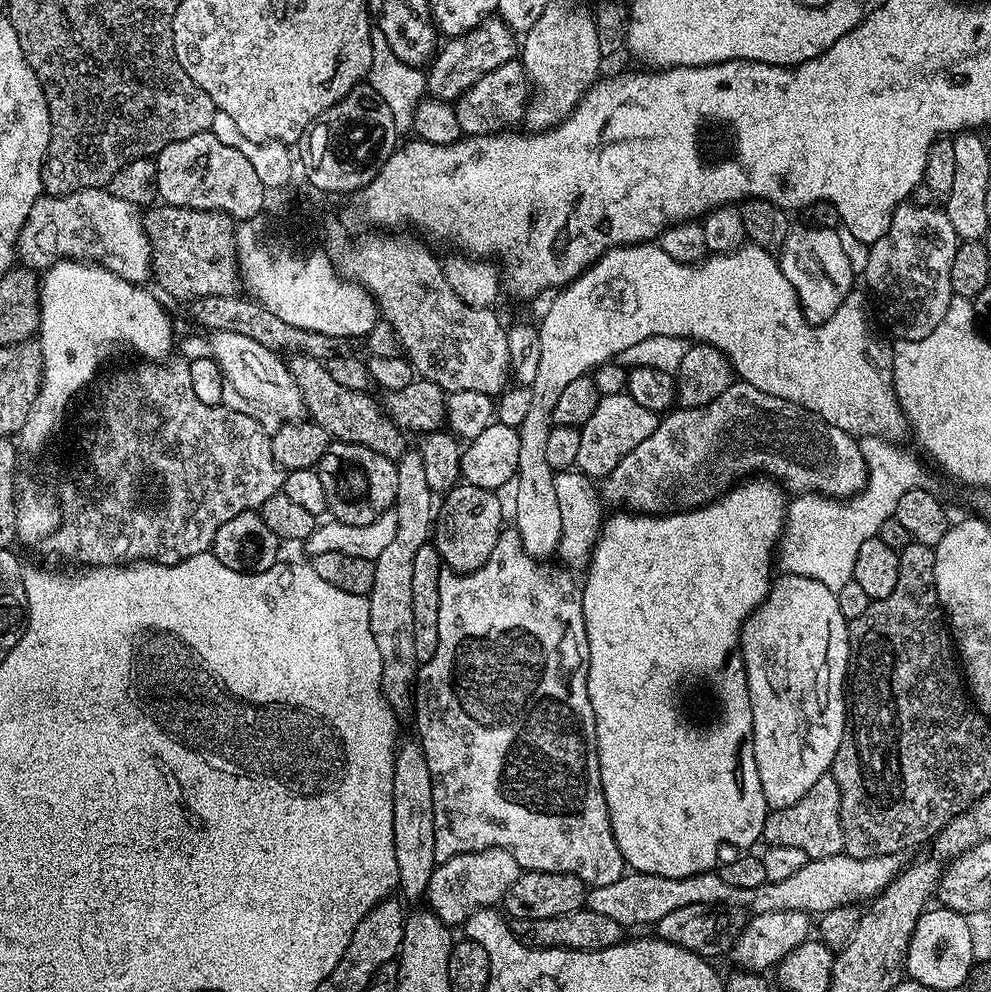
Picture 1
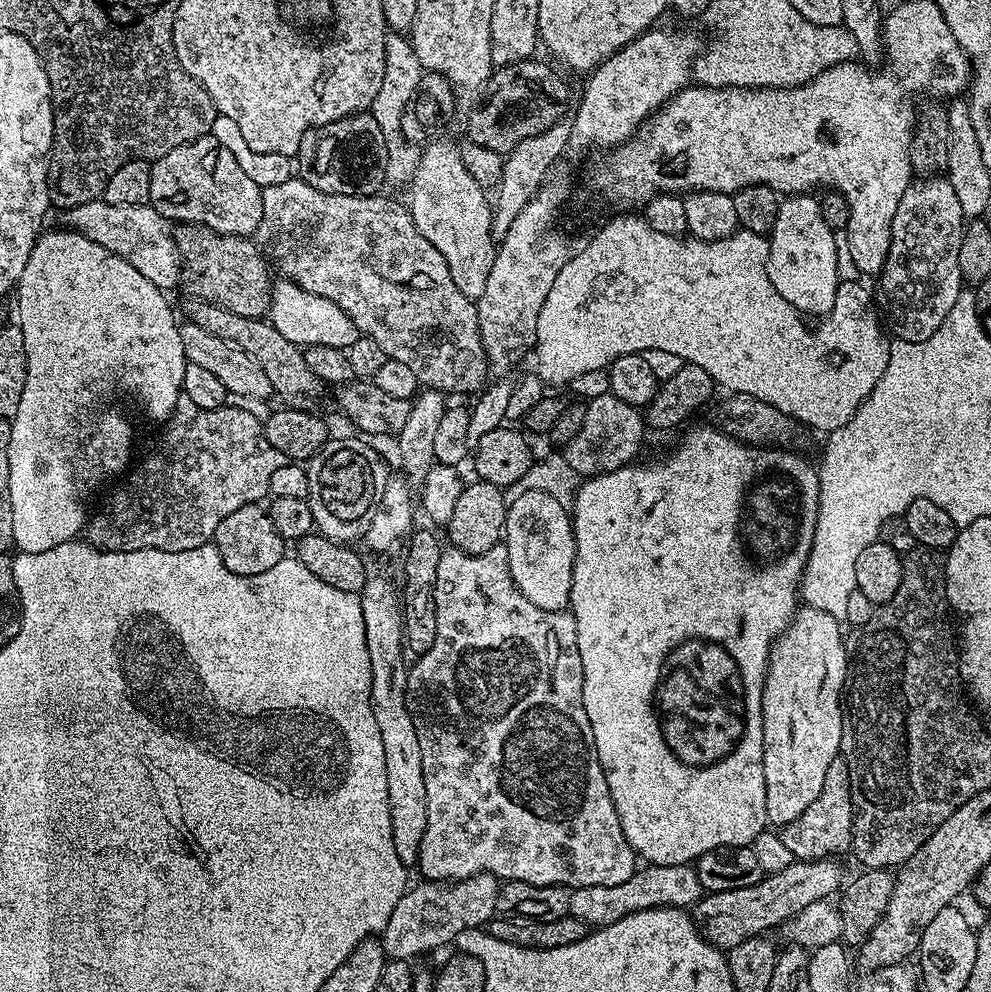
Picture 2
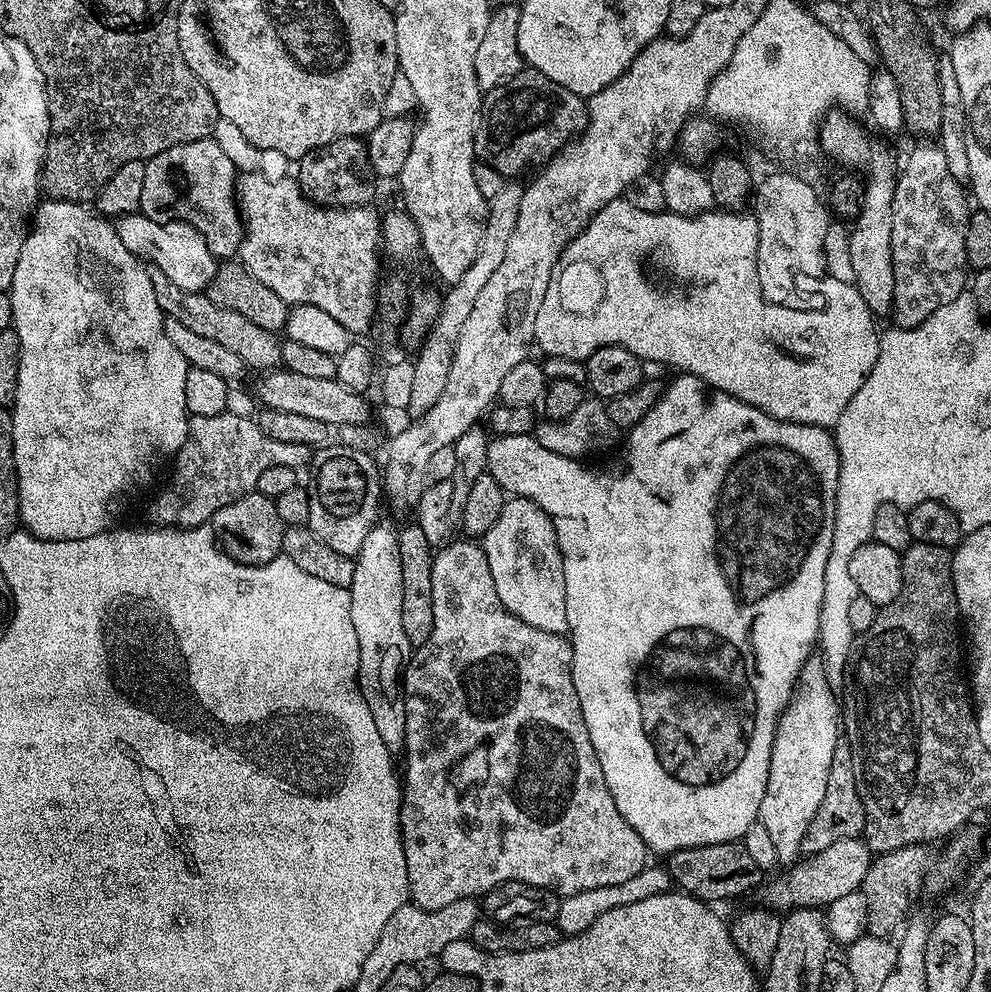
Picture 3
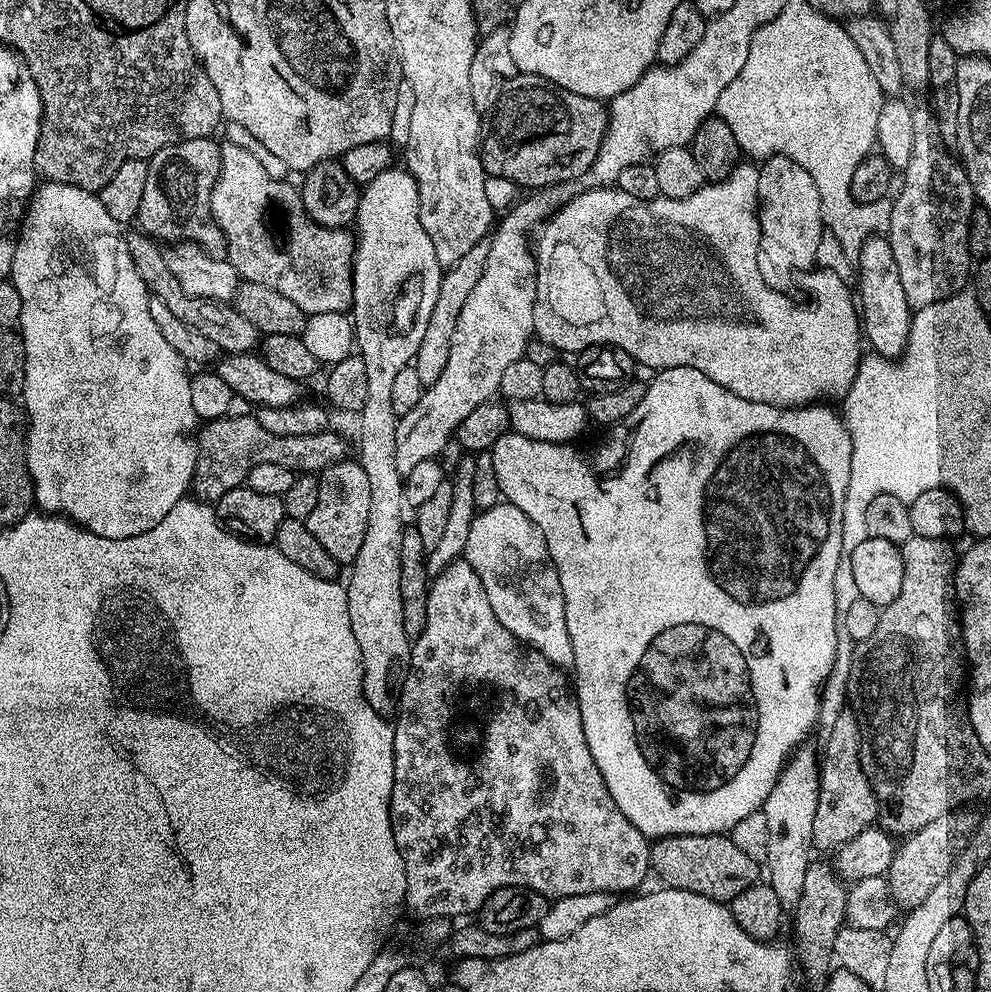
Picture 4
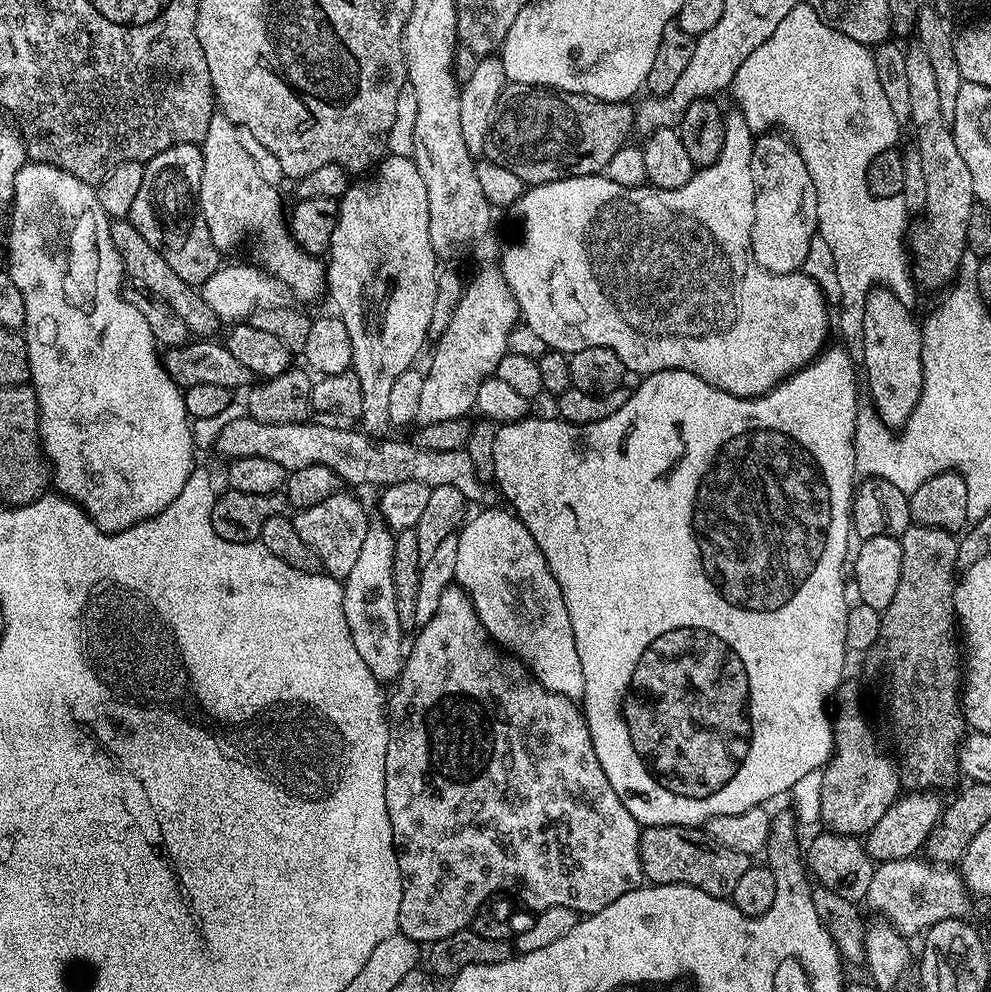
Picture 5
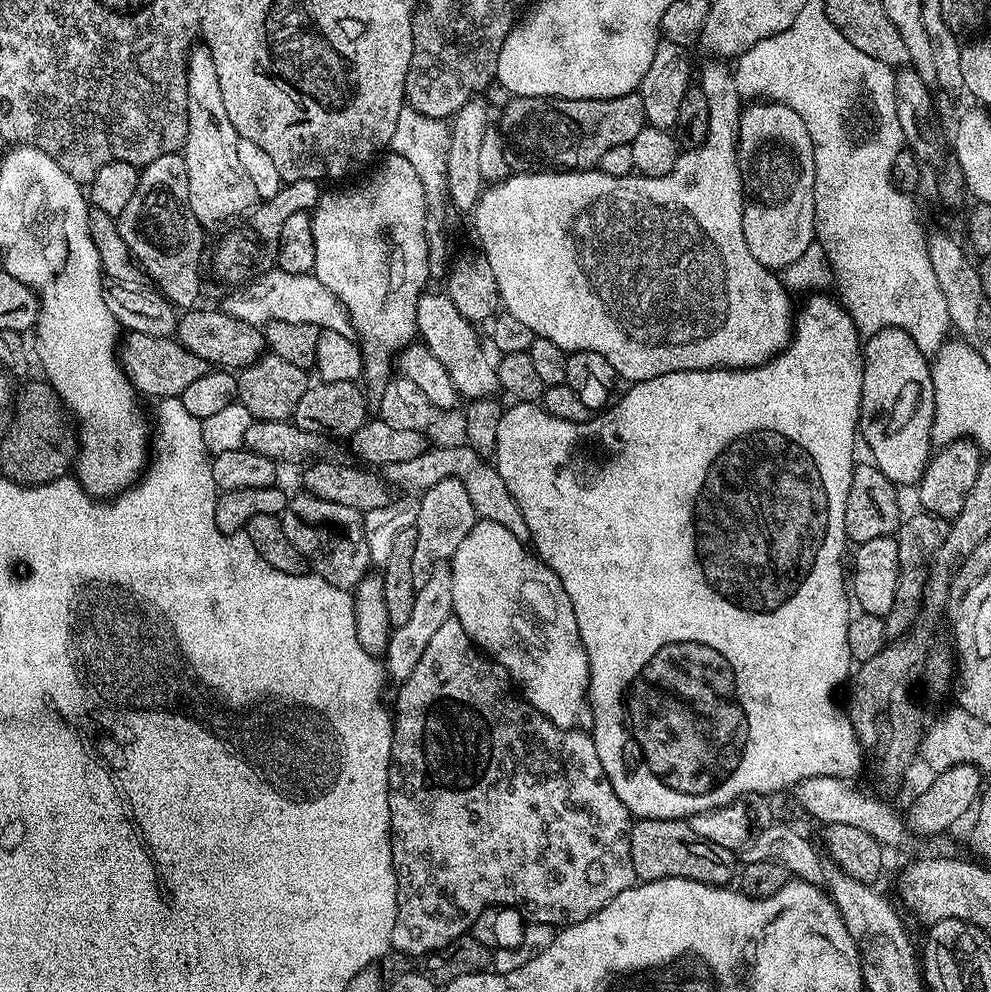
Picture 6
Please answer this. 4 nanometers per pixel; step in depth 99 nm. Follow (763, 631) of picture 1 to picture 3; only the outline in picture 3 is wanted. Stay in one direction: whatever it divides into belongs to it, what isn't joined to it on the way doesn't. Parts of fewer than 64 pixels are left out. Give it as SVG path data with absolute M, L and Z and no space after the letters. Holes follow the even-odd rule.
M810 658L804 663L792 699L788 701L788 707L781 712L780 720L776 724L776 737L772 743L768 781L760 803L758 817L759 823L766 826L770 838L774 838L774 846L778 850L778 861L781 865L791 866L801 855L802 838L806 834L810 822L814 822L814 814L818 814L818 806L822 806L834 750L841 740L842 708L838 703L837 693L828 685L823 663L819 659Z

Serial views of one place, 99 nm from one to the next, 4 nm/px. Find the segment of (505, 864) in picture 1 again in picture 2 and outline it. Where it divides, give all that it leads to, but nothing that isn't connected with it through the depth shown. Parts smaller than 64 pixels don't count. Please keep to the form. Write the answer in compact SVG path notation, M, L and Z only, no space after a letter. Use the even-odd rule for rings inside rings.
M489 872L474 874L465 880L419 883L409 887L386 922L382 933L385 957L415 961L415 956L423 952L432 952L443 944L451 945L462 930L484 928L497 915L496 903L501 881Z

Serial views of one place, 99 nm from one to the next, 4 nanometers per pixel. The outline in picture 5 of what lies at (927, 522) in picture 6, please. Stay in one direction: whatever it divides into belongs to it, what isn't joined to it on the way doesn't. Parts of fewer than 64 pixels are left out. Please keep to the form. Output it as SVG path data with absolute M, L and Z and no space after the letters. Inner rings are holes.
M913 523L912 527L904 531L899 537L902 546L902 574L898 578L898 591L894 593L894 599L890 606L886 606L881 615L882 630L878 642L866 653L868 660L868 672L872 675L872 684L880 691L880 700L884 703L884 712L888 720L900 731L900 748L904 753L898 756L898 771L903 787L908 790L941 790L952 780L952 775L957 775L958 764L954 759L954 753L958 745L966 735L966 721L962 711L962 648L958 643L958 621L956 619L956 581L958 579L958 540L955 535L934 526L922 526Z

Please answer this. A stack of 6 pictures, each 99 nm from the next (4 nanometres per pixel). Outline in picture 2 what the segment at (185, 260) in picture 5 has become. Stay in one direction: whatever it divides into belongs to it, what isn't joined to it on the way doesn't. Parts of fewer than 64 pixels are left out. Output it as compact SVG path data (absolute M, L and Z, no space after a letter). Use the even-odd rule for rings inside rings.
M211 134L186 142L152 164L150 194L161 216L172 222L203 224L227 236L255 237L262 222L262 190L238 166L238 158Z

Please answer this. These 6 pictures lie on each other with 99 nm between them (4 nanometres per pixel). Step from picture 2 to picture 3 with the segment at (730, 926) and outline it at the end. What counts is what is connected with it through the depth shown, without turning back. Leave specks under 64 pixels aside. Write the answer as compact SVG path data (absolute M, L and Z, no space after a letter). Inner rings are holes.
M842 838L842 842L834 842L826 846L826 850L814 852L797 859L787 869L785 876L763 885L763 907L768 910L791 910L793 908L819 908L833 904L851 892L861 891L864 879L870 870L874 853L860 838Z

